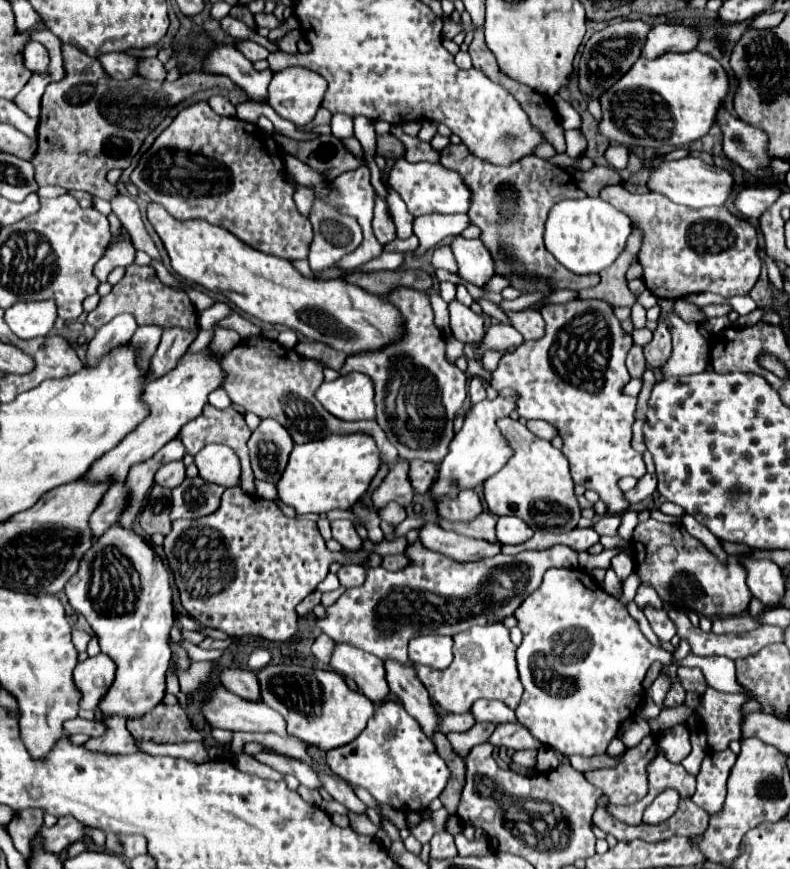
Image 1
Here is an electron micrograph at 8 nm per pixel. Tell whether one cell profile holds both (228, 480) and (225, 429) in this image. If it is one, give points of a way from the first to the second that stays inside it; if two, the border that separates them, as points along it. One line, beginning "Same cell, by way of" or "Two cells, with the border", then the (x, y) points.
Two cells, with the border (194, 456), (204, 446), (211, 443), (229, 446), (240, 459), (241, 478), (239, 485)

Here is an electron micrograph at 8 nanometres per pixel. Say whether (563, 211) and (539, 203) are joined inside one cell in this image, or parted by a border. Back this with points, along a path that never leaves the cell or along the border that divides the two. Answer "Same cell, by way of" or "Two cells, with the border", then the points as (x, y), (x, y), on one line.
Two cells, with the border (587, 195), (582, 199), (562, 200), (552, 206), (545, 223), (543, 241), (550, 254), (565, 269), (579, 275), (600, 274)

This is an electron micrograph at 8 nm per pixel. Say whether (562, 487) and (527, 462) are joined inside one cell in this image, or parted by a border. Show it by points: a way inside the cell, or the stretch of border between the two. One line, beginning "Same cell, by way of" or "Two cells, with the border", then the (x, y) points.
Same cell, by way of (543, 476)

